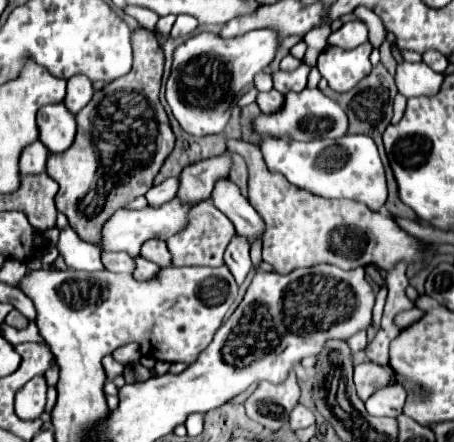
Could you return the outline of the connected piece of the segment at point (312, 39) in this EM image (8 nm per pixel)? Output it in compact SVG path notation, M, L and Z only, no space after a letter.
M329 24L323 26L323 28L317 28L317 30L311 30L309 34L305 34L305 42L307 42L307 52L305 52L305 58L303 62L311 68L315 68L317 64L317 56L321 54L321 50L325 50L327 46L327 36L331 34L331 28Z

